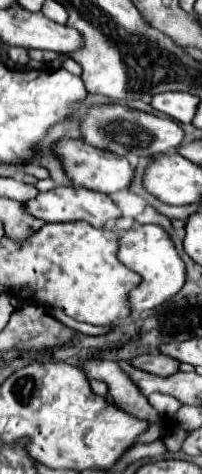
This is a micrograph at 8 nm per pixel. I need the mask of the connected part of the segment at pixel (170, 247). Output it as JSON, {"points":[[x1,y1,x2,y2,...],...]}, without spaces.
{"points":[[139,225,123,233,119,261,143,277,141,285,129,293,129,305,133,311,147,311,159,307,161,303,177,295,185,285,185,263,179,257,169,233,161,225]]}

